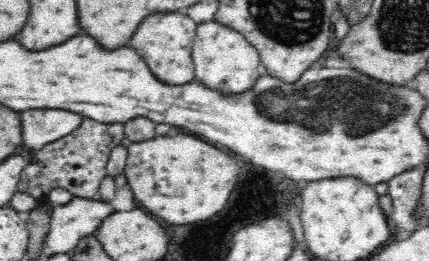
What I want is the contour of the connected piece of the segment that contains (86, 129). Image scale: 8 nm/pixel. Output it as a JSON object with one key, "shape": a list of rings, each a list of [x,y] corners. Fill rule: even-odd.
{"shape":[[[85,117],[83,118],[82,124],[75,131],[72,131],[71,134],[65,135],[65,137],[61,137],[57,141],[47,143],[41,149],[28,149],[26,146],[21,146],[22,150],[26,150],[31,155],[34,155],[34,159],[31,163],[25,164],[21,173],[21,179],[17,183],[17,189],[23,192],[29,192],[33,198],[41,202],[46,200],[45,196],[53,188],[65,188],[75,197],[87,199],[97,198],[100,183],[107,175],[109,155],[111,155],[113,147],[121,143],[121,139],[124,136],[124,123],[99,123],[94,119]]]}

